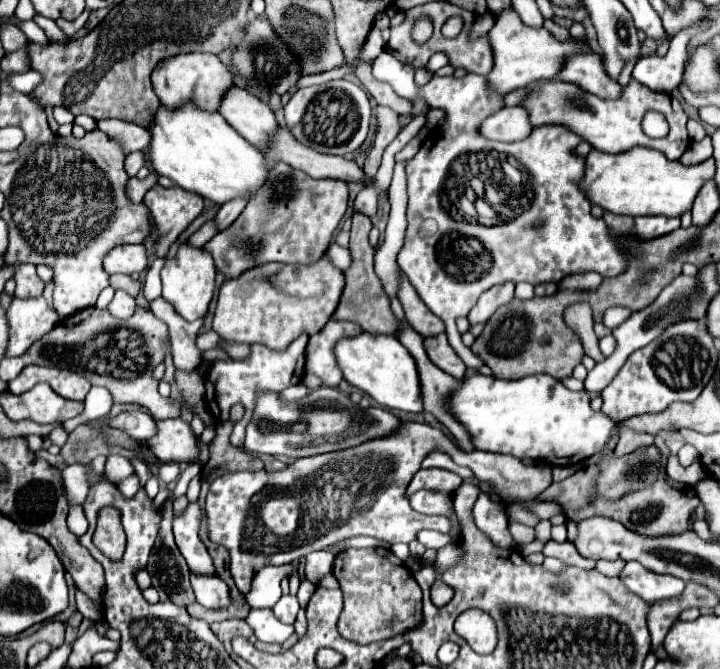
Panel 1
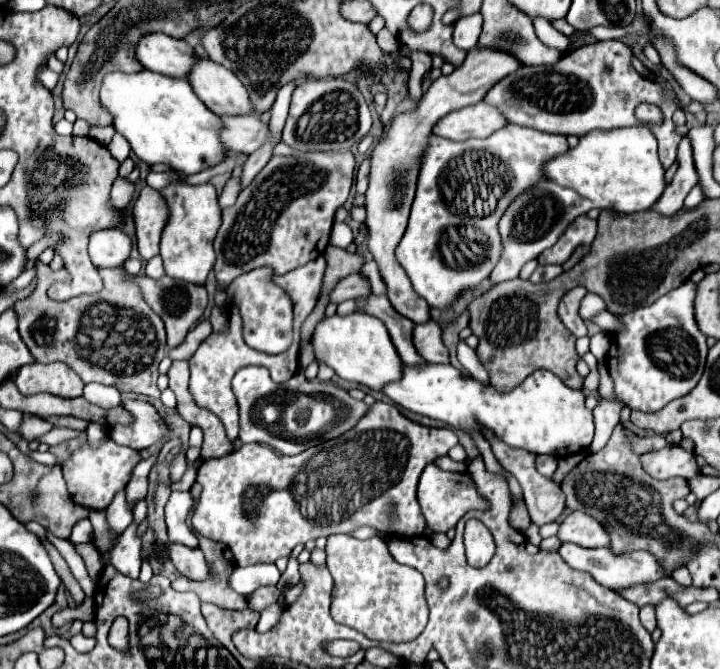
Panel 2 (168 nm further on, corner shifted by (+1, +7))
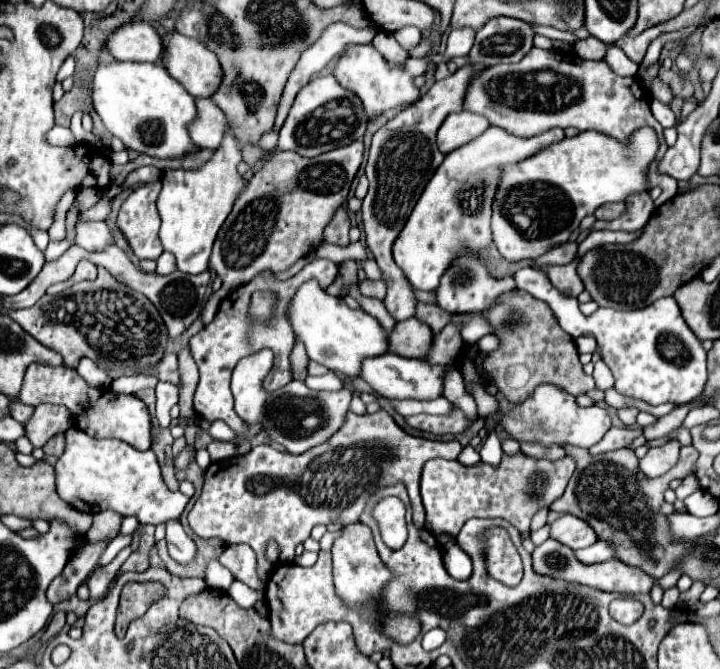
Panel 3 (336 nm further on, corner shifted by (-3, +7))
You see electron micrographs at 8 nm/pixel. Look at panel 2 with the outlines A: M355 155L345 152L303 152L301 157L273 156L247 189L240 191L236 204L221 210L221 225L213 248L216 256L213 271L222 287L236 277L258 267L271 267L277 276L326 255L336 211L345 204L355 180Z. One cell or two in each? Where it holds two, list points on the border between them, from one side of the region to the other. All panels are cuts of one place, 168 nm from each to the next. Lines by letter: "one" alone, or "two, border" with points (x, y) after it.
A: one

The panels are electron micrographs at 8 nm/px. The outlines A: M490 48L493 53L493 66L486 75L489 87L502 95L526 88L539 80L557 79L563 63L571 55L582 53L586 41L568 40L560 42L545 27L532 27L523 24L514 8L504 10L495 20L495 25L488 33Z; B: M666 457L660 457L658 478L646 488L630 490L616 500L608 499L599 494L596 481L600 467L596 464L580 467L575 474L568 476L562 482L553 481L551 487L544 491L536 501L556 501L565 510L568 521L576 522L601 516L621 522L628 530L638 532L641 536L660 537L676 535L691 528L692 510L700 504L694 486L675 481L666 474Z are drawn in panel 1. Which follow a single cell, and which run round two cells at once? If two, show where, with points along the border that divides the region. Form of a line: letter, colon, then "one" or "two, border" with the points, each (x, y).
A: one
B: one

